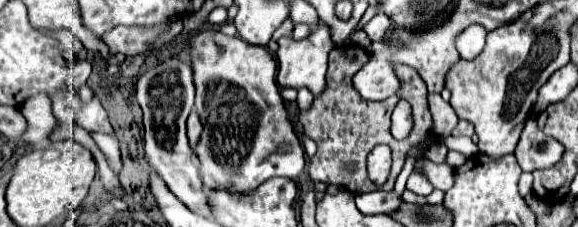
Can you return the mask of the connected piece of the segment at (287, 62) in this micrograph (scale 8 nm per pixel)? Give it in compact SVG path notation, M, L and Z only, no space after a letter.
M320 24L304 40L292 40L292 38L278 40L278 52L276 52L278 84L290 86L290 88L308 88L314 96L320 96L326 90L326 62L328 62L328 52L332 50L332 46L334 44L330 40L328 26L324 26L324 24Z

